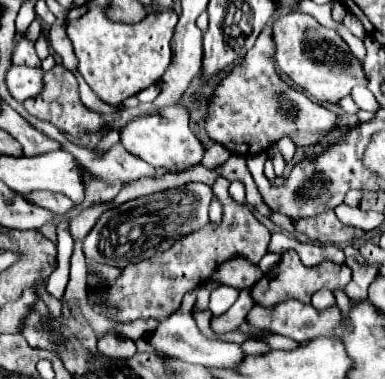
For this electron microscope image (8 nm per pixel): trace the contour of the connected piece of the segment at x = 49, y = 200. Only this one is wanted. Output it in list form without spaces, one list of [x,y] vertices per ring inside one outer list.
[[[32,192],[32,194],[26,194],[24,198],[36,206],[42,206],[42,208],[58,214],[58,216],[62,216],[74,208],[74,202],[70,198],[66,198],[64,194],[56,194],[56,192]]]

